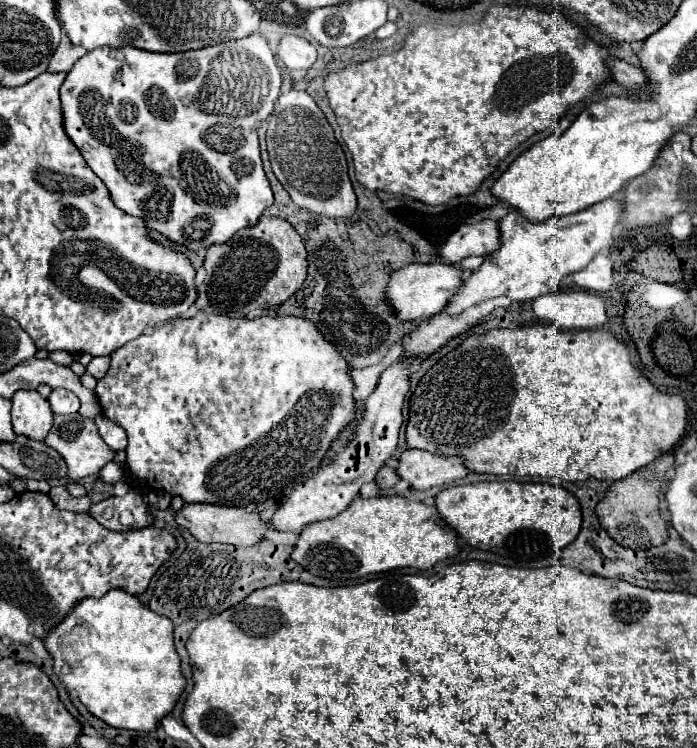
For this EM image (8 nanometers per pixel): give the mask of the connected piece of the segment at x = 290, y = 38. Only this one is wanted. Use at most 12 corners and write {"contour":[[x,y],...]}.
{"contour":[[282,35],[278,61],[306,71],[316,61],[316,47],[298,35]]}

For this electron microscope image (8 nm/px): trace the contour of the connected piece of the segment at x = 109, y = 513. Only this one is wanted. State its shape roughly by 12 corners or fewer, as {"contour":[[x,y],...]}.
{"contour":[[142,491],[108,497],[88,511],[112,531],[152,525]]}

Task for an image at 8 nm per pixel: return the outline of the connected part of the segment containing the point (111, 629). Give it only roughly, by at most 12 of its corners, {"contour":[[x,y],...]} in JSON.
{"contour":[[80,599],[44,635],[88,711],[152,731],[186,687],[172,621]]}

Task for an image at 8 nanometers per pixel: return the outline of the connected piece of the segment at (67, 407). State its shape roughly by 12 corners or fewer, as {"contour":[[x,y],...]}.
{"contour":[[52,389],[54,413],[76,413],[78,397],[68,389]]}

